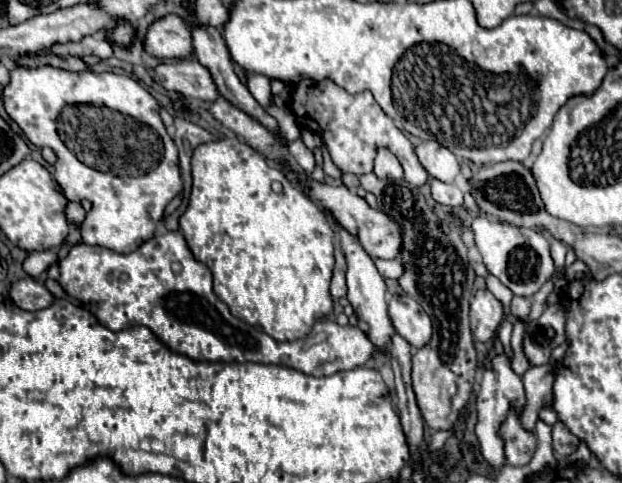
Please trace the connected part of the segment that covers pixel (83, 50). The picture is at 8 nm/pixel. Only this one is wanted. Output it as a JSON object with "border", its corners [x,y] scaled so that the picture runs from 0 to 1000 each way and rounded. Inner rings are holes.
{"border":[[[145,72],[145,77],[135,77],[125,89],[87,93],[77,110],[90,110],[90,114],[122,114],[122,118],[158,114],[161,122],[177,122],[180,118],[180,93],[167,81],[167,72]]]}

